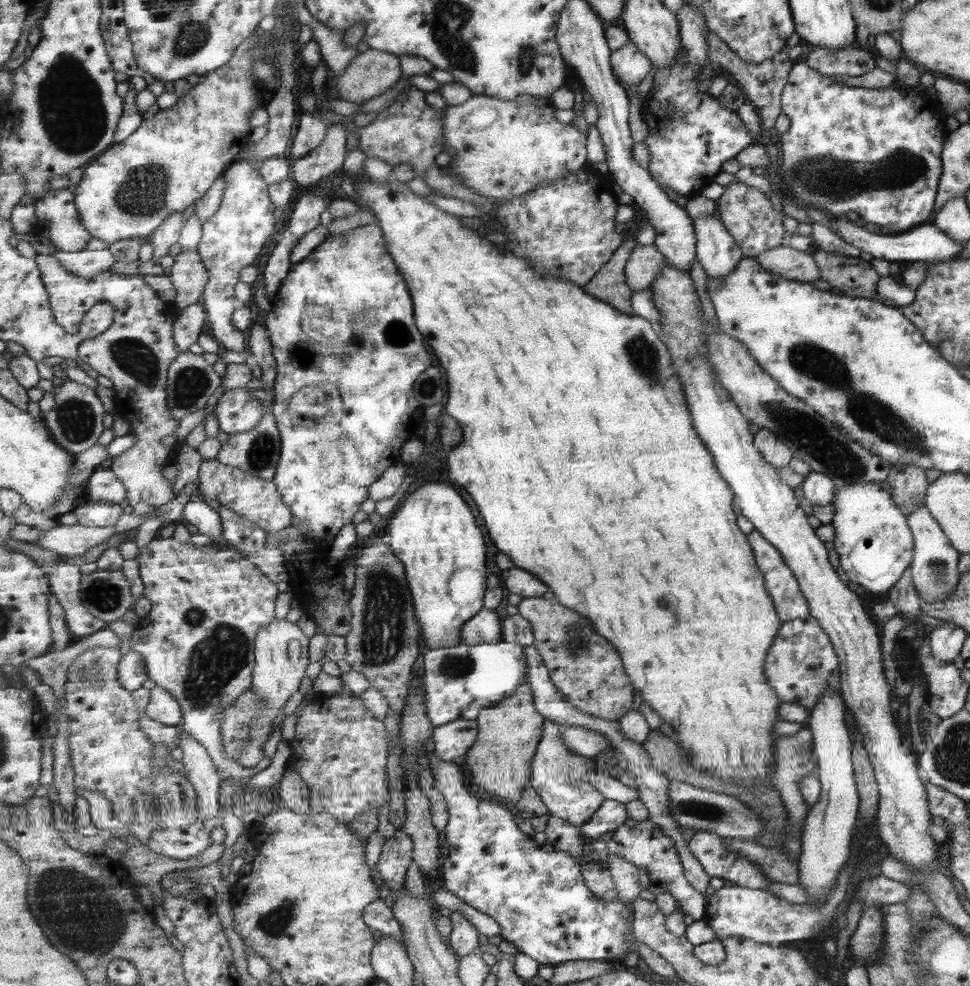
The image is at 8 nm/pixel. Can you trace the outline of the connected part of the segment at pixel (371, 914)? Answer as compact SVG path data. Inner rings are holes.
M383 899L372 902L364 910L364 921L373 933L389 935L404 942L402 924L396 919L394 910Z

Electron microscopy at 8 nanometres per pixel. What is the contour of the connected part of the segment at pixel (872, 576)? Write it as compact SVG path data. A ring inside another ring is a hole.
M853 482L836 488L831 500L835 538L833 549L839 558L841 570L850 583L859 583L868 593L887 592L912 561L913 542L908 524L900 508L891 502L889 494L877 482Z

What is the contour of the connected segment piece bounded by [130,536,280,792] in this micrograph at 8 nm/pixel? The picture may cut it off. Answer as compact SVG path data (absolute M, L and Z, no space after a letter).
M173 536L155 537L138 554L140 575L145 586L143 594L151 600L152 612L143 618L132 634L131 648L144 658L149 679L170 690L180 702L183 713L181 726L207 748L211 760L221 771L222 779L235 783L241 792L249 782L254 785L252 776L264 771L272 759L271 756L263 756L263 761L256 767L247 769L239 761L227 758L221 738L222 718L224 710L232 707L253 684L256 636L260 628L276 619L279 587L255 562L232 547L199 547L191 542L179 542Z

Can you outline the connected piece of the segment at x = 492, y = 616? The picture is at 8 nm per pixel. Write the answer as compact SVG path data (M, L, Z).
M484 608L464 626L463 643L480 645L485 643L501 642L504 623L497 612Z

